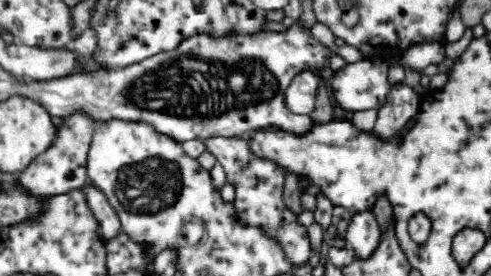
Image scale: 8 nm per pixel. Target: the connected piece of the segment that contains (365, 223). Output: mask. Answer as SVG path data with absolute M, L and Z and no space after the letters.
M372 209L352 213L352 221L346 229L345 241L358 259L368 259L380 245L382 232Z

